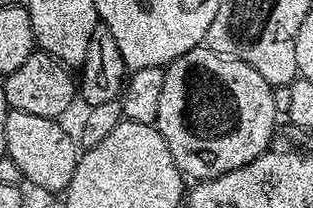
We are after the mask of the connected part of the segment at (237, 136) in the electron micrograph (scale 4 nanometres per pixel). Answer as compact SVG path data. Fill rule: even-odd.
M207 47L192 49L168 62L156 126L167 143L167 151L171 151L171 159L175 159L186 178L193 177L194 182L210 181L251 163L272 146L269 144L273 141L277 121L279 115L275 111L273 86L255 71L255 67L222 57Z

